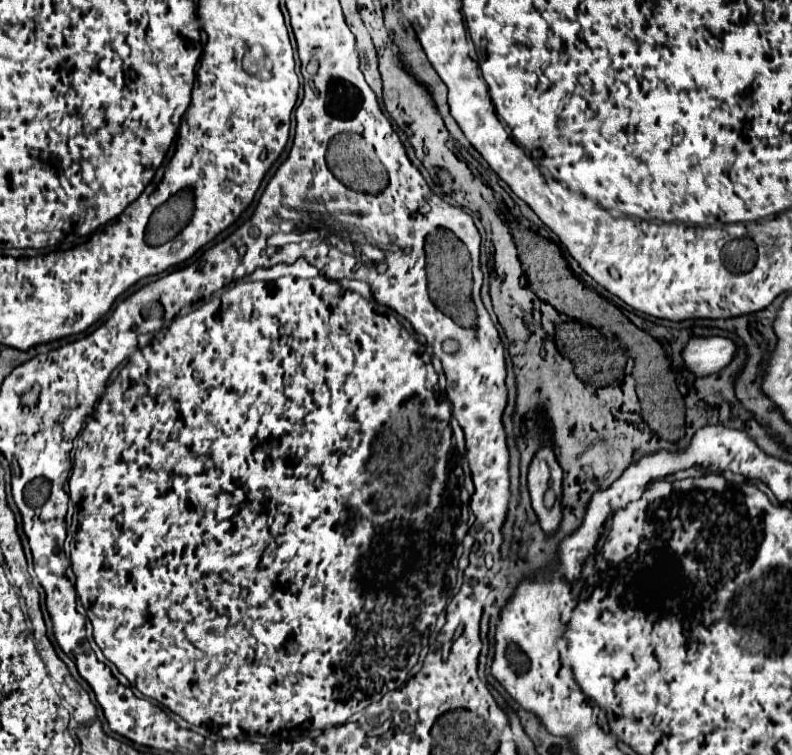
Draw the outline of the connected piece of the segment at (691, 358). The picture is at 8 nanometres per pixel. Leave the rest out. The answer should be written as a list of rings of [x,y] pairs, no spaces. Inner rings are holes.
[[[694,337],[686,345],[682,357],[686,367],[694,375],[712,375],[730,363],[730,359],[734,357],[734,343],[724,337]]]

